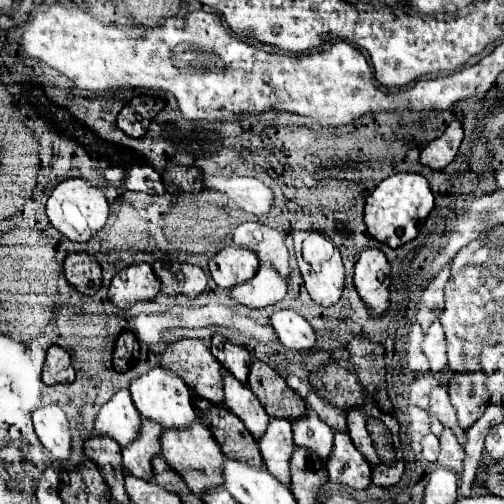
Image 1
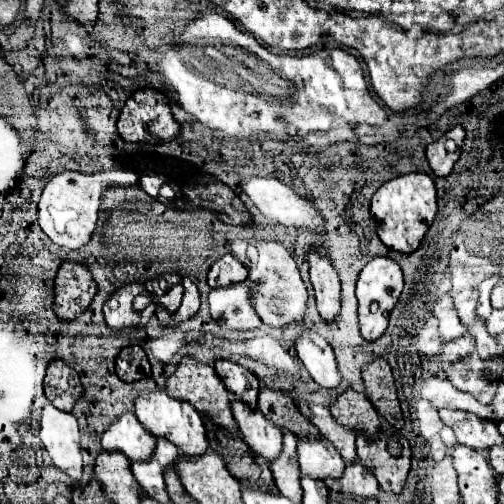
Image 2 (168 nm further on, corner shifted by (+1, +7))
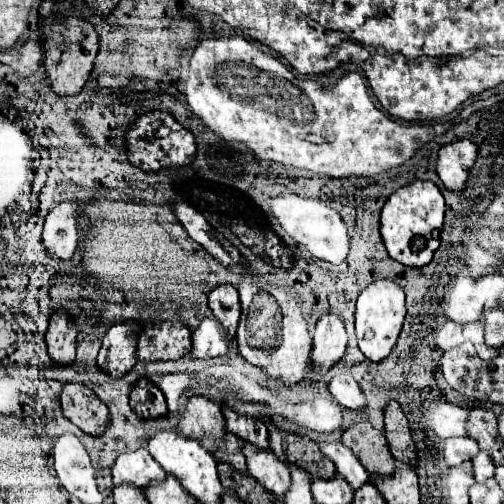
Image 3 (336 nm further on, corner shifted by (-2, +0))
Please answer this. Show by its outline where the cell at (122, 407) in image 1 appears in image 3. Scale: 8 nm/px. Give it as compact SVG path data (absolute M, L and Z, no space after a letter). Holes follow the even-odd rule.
M135 449L119 455L111 467L111 473L115 485L129 481L139 489L145 489L151 481L165 479L163 467L149 455L147 449Z

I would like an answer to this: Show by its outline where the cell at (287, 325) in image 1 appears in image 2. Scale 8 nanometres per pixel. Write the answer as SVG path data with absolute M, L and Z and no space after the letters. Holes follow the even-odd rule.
M308 332L302 334L298 338L296 344L296 352L298 358L302 360L302 364L306 366L306 370L310 372L310 376L324 388L334 390L338 388L338 384L342 382L336 358L332 348L324 342L324 338L320 338L316 332Z

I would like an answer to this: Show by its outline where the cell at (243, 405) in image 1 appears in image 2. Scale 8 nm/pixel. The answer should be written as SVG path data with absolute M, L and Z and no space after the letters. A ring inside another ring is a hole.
M240 400L232 402L232 412L238 422L240 436L250 446L250 450L272 464L282 452L282 432L278 432L274 424L268 424L260 410L250 412L250 408L246 408L246 404L242 404Z

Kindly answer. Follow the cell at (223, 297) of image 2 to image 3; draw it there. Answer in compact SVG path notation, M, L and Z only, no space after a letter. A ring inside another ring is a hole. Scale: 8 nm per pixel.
M213 315L205 317L203 323L193 331L193 355L195 357L215 357L215 355L225 355L233 343L229 343L229 335L221 331L221 323L213 319Z

